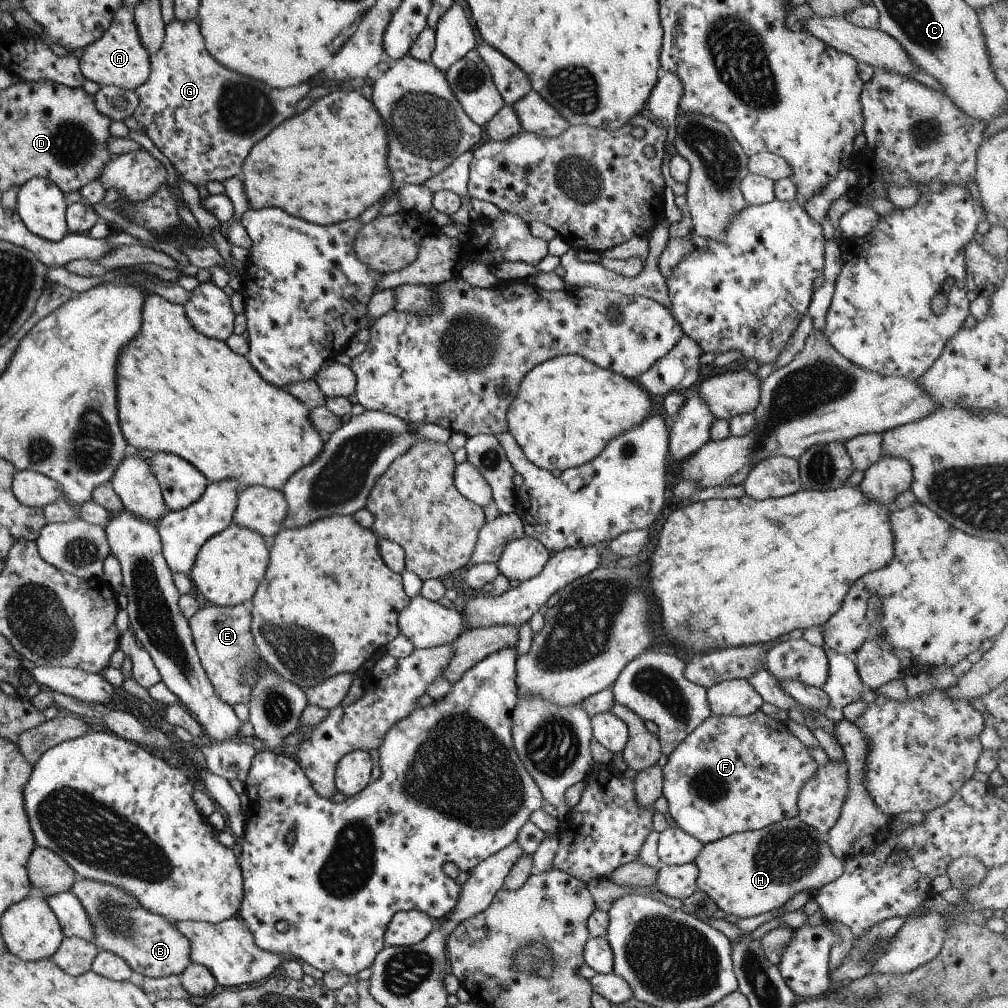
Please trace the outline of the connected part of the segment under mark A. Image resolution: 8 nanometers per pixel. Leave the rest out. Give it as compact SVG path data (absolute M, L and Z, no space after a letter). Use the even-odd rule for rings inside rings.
M123 5L115 14L105 34L97 41L87 45L77 57L77 64L84 79L95 82L99 86L117 86L123 90L135 90L149 76L148 53L141 45L131 9Z

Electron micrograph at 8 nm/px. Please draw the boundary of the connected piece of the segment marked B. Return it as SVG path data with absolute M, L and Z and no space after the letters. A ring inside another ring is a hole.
M78 878L73 882L70 892L79 900L87 920L93 928L93 944L97 949L109 950L121 958L135 978L179 976L191 963L189 940L181 936L173 923L163 916L154 914L139 906L139 902L125 894L125 890L111 884Z

